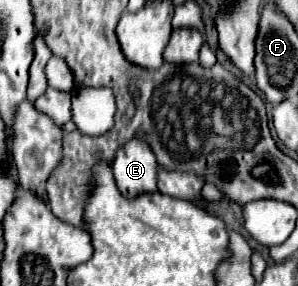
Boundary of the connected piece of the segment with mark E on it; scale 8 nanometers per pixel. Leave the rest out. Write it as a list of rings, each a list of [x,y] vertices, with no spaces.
[[[131,138],[123,148],[119,148],[113,174],[123,196],[131,198],[143,192],[157,190],[157,160],[149,144],[139,138]]]

